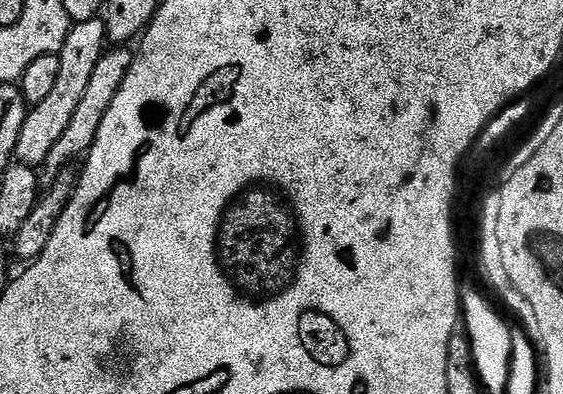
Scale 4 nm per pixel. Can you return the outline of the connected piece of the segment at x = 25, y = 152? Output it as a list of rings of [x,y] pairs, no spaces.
[[[94,18],[70,27],[67,42],[63,42],[59,53],[59,79],[44,102],[30,107],[27,118],[23,122],[23,130],[19,130],[16,163],[44,165],[47,154],[51,154],[51,150],[55,147],[55,142],[59,142],[59,137],[67,131],[67,125],[71,123],[79,102],[83,102],[83,94],[91,82],[95,66],[99,66],[99,58],[106,51],[104,19]]]

